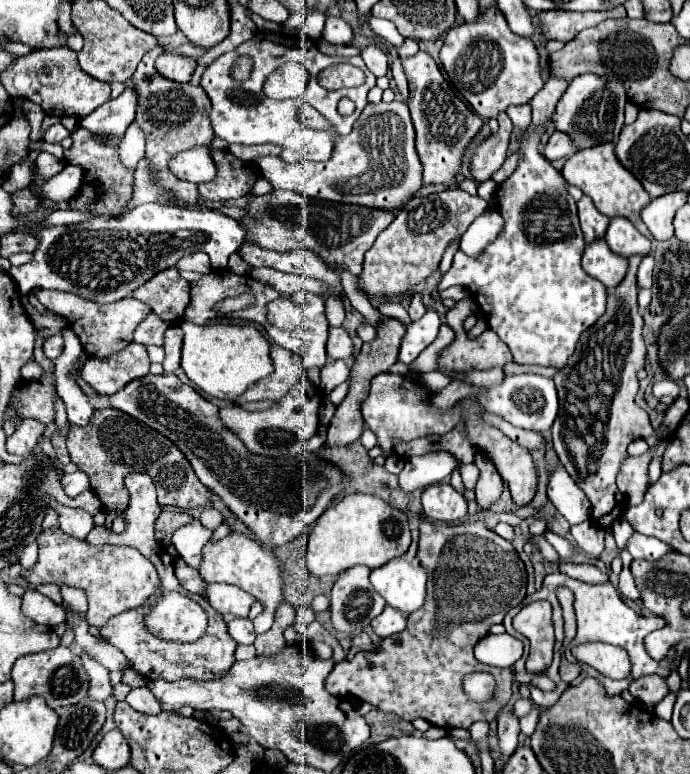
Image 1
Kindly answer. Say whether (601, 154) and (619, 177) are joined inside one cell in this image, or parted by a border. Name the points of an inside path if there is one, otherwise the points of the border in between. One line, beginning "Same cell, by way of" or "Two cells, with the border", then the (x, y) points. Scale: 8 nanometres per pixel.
Same cell, by way of (602, 171)

